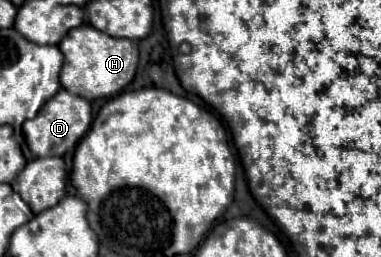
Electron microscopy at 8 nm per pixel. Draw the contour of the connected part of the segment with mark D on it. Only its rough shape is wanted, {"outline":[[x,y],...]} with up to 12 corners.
{"outline":[[61,89],[23,123],[31,153],[75,149],[91,103]]}

